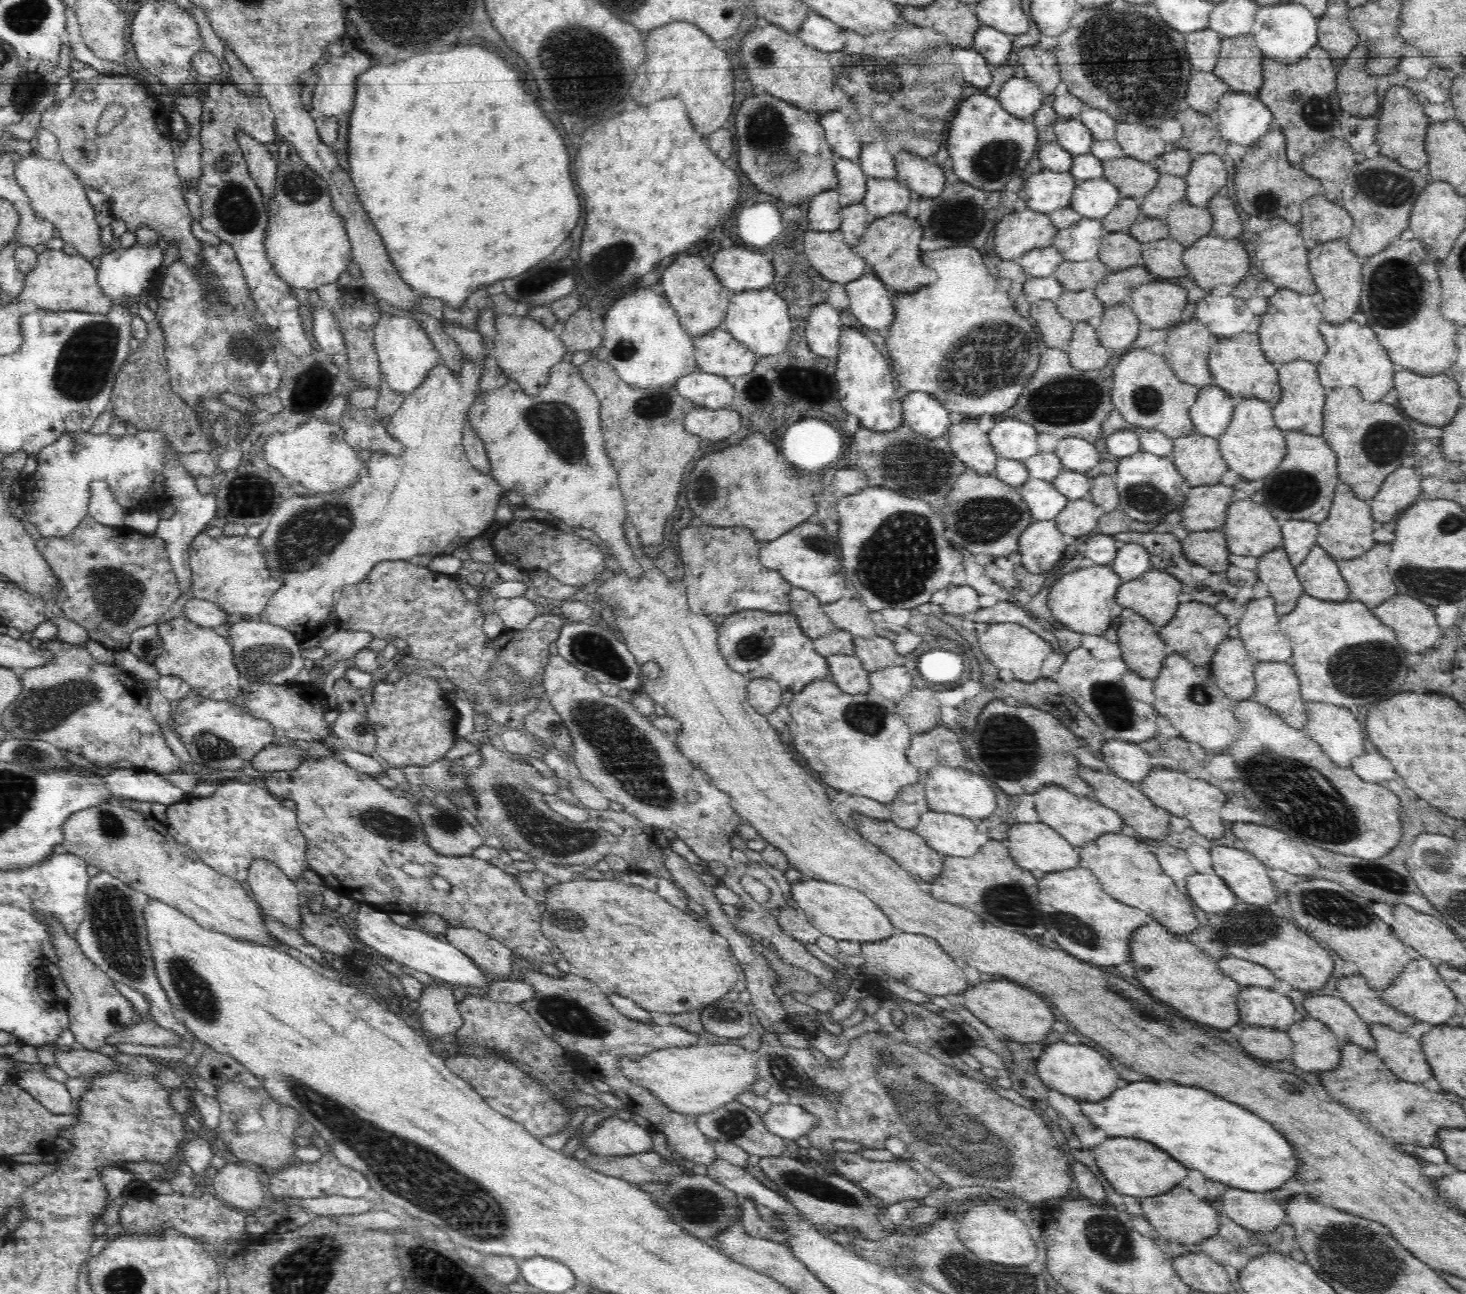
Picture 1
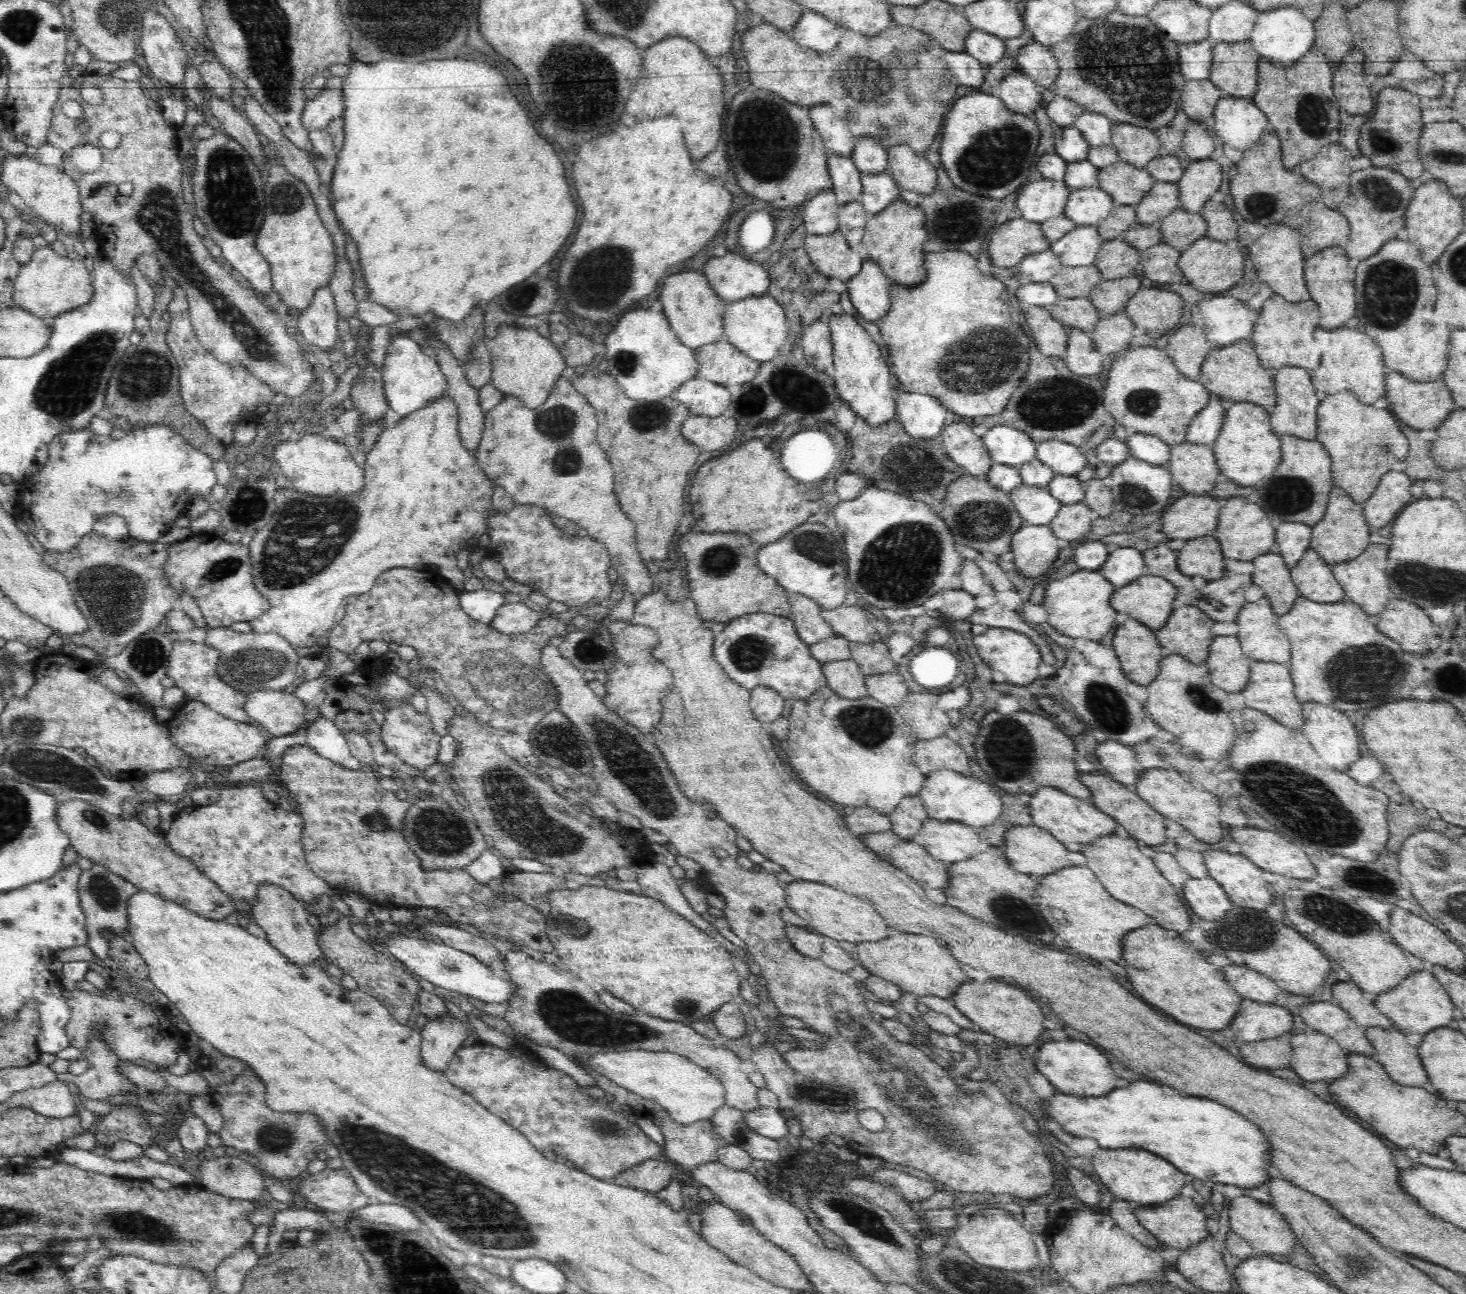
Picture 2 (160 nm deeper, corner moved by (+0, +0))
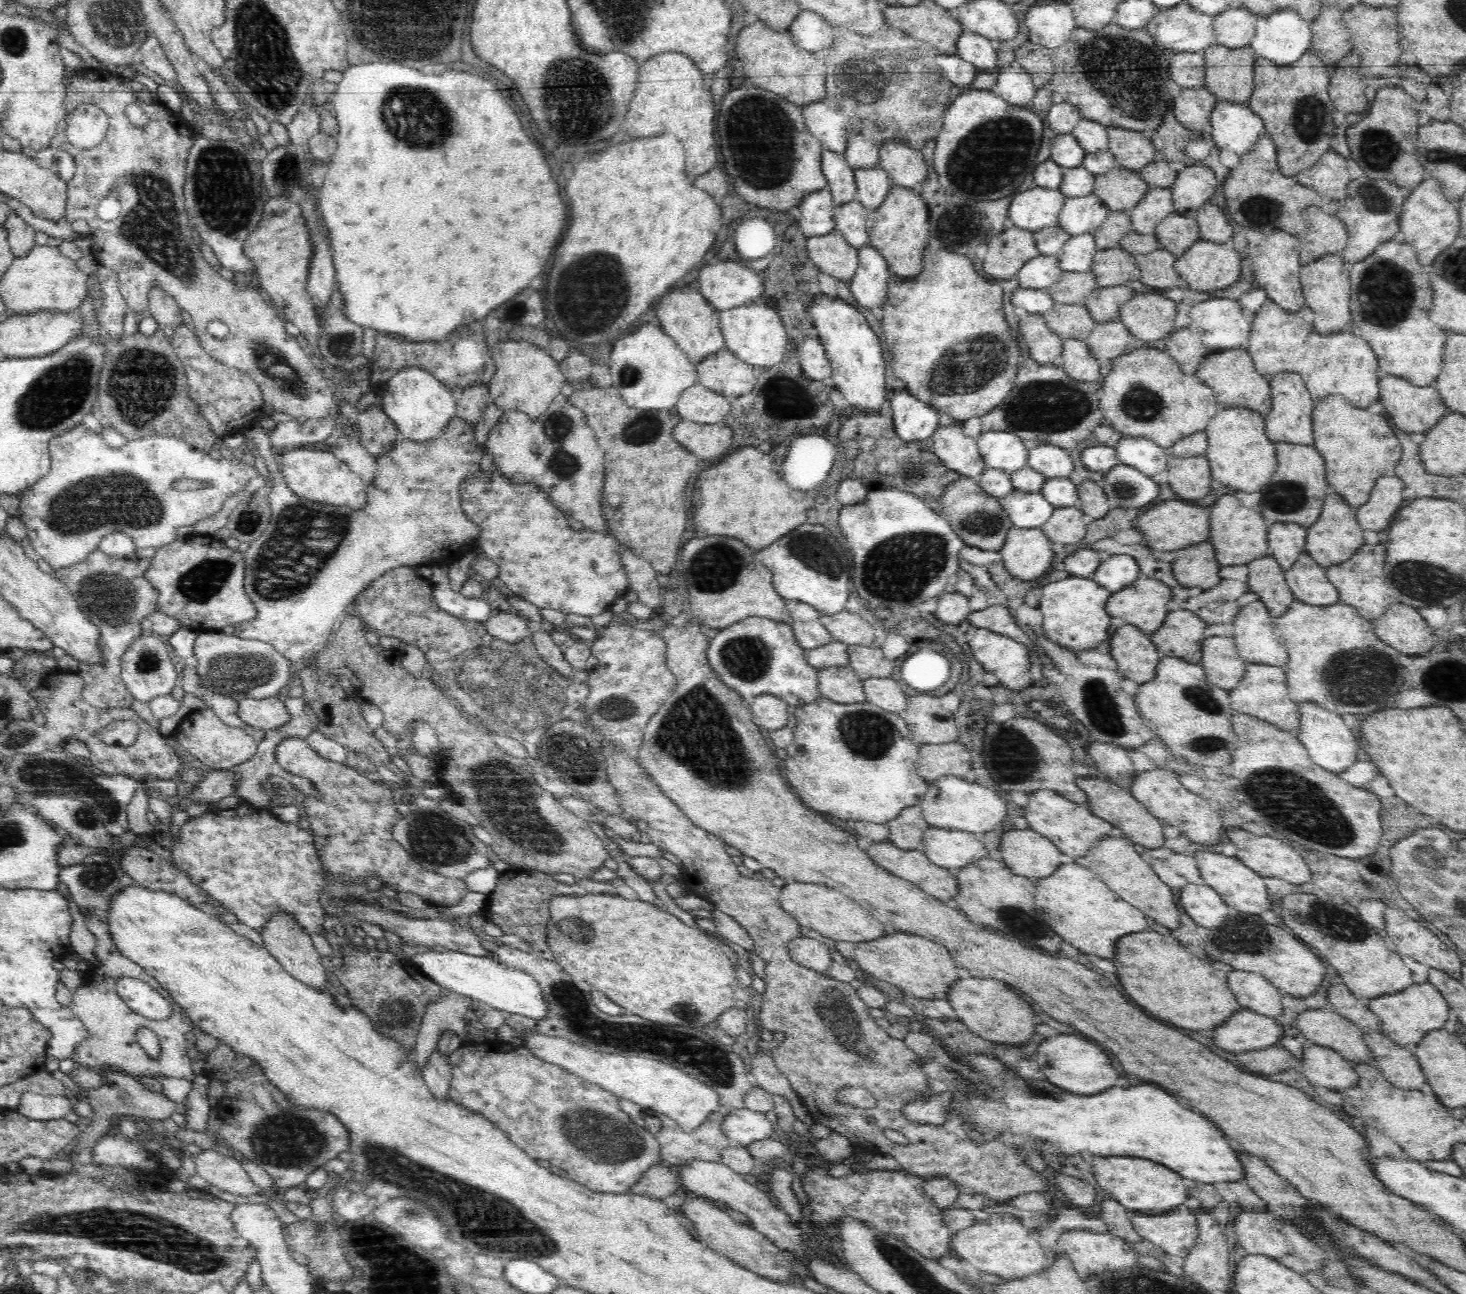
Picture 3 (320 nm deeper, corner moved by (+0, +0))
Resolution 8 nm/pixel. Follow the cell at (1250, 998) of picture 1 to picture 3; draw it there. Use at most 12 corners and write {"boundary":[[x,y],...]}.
{"boundary":[[1240,1009],[1216,1028],[1214,1044],[1228,1052],[1279,1043],[1278,1018]]}

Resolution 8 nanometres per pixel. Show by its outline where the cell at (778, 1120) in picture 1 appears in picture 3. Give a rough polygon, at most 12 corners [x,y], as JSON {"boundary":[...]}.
{"boundary":[[735,1109],[722,1132],[735,1145],[770,1139],[765,1113]]}

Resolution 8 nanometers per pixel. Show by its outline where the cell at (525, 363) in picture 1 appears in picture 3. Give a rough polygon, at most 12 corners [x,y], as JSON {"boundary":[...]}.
{"boundary":[[525,340],[490,349],[489,395],[536,419],[564,386],[561,363]]}

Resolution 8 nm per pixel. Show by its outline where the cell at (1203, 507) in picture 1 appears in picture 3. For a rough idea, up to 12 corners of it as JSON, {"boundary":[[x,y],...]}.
{"boundary":[[1161,501],[1132,526],[1150,550],[1209,540],[1205,507]]}

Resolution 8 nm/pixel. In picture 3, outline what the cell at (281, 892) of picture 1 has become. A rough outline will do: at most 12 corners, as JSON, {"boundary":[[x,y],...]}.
{"boundary":[[274,914],[263,945],[296,980],[328,988],[321,957],[293,916]]}

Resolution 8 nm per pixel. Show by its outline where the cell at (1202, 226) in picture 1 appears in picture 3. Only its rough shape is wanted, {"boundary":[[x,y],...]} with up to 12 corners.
{"boundary":[[1176,212],[1154,236],[1177,257],[1200,240],[1197,222]]}

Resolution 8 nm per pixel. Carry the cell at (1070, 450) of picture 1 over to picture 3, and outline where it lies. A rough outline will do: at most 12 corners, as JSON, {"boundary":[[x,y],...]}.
{"boundary":[[1052,444],[1029,450],[1027,466],[1046,478],[1068,477],[1072,454]]}

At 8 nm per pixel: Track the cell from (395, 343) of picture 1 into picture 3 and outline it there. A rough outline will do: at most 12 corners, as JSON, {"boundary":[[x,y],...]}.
{"boundary":[[419,366],[396,372],[382,409],[405,440],[441,438],[457,400]]}

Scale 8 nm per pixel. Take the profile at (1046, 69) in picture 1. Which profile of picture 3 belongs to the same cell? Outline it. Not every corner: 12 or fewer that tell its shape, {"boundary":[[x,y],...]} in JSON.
{"boundary":[[1028,40],[1015,48],[1014,64],[1037,88],[1054,67],[1045,47]]}

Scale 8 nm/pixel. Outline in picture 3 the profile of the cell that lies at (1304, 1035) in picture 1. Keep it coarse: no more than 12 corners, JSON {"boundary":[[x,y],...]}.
{"boundary":[[1305,1046],[1299,1075],[1333,1091],[1359,1076],[1340,1052]]}

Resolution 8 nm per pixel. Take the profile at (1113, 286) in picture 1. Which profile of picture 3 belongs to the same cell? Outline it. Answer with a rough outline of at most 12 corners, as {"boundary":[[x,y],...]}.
{"boundary":[[1129,284],[1097,287],[1082,304],[1096,323],[1118,319]]}

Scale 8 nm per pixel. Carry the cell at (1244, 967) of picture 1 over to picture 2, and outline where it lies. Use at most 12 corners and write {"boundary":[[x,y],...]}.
{"boundary":[[1247,966],[1224,974],[1243,999],[1274,1003],[1282,991],[1271,978]]}

